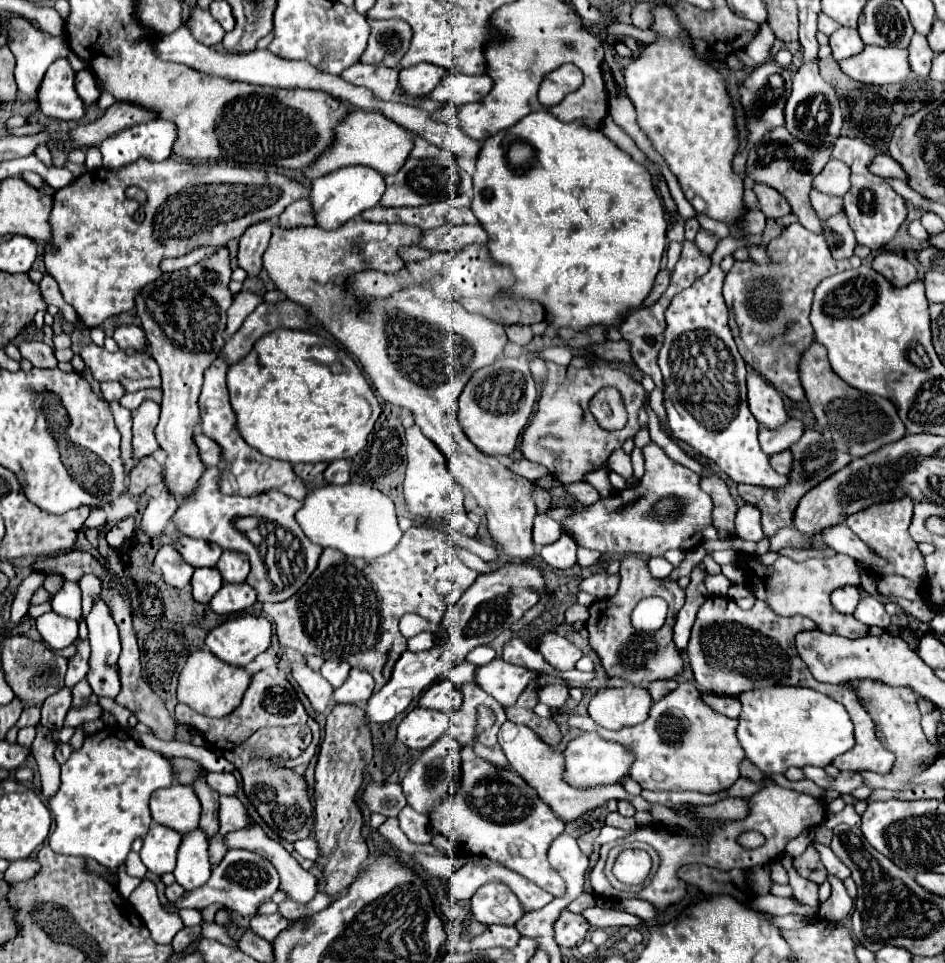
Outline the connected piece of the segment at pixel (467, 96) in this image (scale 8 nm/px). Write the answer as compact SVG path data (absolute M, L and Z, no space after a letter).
M446 74L442 84L428 94L430 100L436 102L452 102L452 104L468 104L478 102L486 92L490 92L492 80L486 74L466 76L466 74Z

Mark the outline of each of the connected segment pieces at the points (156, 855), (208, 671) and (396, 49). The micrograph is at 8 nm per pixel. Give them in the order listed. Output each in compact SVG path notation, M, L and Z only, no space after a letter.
M154 824L144 836L144 846L140 850L144 866L156 876L172 872L176 866L176 852L180 848L180 842L182 836L176 830Z
M196 650L194 654L188 656L188 660L180 672L178 702L188 704L192 710L196 710L204 716L222 718L222 716L230 714L242 702L248 682L250 682L250 674L244 668L228 666L226 662L218 660L210 650Z
M370 20L370 40L362 64L380 66L384 60L386 68L398 68L400 60L408 52L412 30L402 20Z

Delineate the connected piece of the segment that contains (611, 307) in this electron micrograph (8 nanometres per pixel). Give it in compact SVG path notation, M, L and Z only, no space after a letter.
M540 110L540 112L532 112L532 114L524 116L516 126L512 126L504 132L498 132L496 136L492 136L484 142L484 146L480 150L480 156L476 160L476 172L474 172L472 180L474 180L472 212L478 218L480 226L488 234L490 258L496 264L508 266L512 270L514 278L516 278L516 282L510 288L506 288L504 292L510 298L516 298L516 300L542 304L542 308L548 312L546 322L550 326L572 328L576 332L582 332L588 326L604 326L608 340L620 340L622 338L620 324L632 308L642 306L642 302L648 298L648 294L654 286L656 274L660 272L662 254L666 251L668 244L666 238L668 216L656 188L650 186L650 174L644 170L644 166L634 162L620 148L616 148L614 142L608 140L600 130L588 130L580 122L560 122L550 112Z

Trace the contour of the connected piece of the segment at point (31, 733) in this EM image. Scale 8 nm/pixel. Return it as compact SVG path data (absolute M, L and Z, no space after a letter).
M33 726L24 727L20 729L17 735L17 743L22 744L22 746L31 748L32 742L36 736L36 728Z

